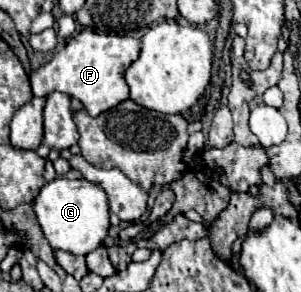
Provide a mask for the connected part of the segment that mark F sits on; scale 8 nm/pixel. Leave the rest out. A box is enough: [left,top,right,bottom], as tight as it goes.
[30,28,140,116]

